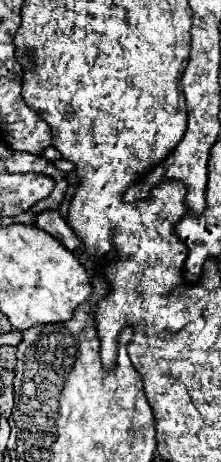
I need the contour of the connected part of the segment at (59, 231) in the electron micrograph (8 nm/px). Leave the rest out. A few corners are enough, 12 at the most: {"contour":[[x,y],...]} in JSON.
{"contour":[[39,212],[35,224],[69,250],[81,248],[79,238],[59,212]]}

